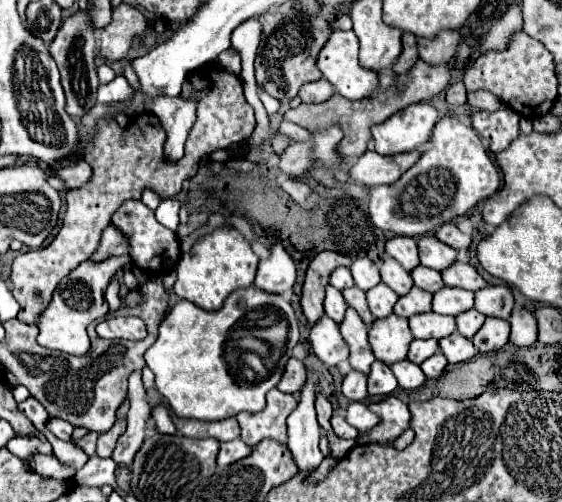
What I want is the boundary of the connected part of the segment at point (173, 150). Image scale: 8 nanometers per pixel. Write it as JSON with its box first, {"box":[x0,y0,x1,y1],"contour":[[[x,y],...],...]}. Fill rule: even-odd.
{"box":[146,98,196,160],"contour":[[[154,98],[146,100],[146,110],[156,114],[162,122],[168,138],[166,138],[166,156],[170,160],[178,160],[184,154],[186,136],[196,118],[196,104],[194,100],[184,98]]]}

